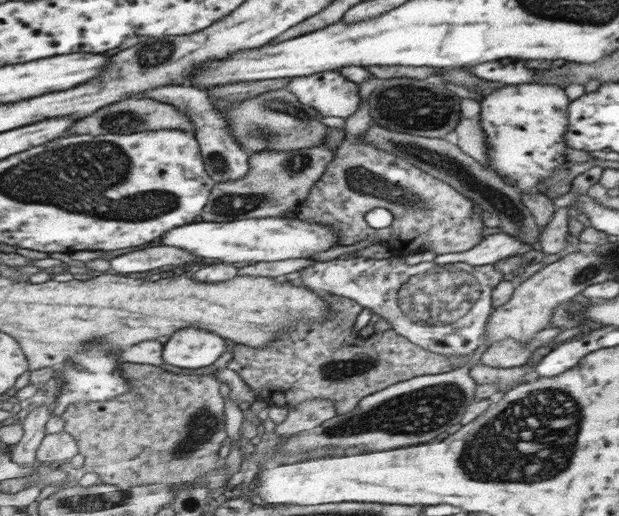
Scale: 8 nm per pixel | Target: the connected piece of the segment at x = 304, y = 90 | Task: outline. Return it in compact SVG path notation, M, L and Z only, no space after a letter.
M317 72L289 78L285 86L299 103L313 108L322 117L345 119L360 107L357 84L339 72Z

